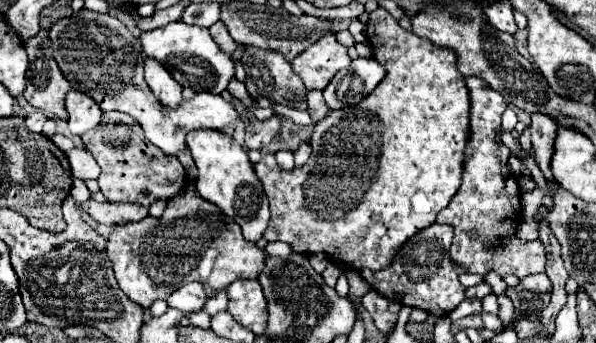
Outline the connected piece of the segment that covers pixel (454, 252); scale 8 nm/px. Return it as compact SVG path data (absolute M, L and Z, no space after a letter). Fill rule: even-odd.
M467 77L467 85L471 91L471 125L473 125L473 137L471 145L465 149L465 171L463 171L463 183L451 203L437 215L437 223L447 223L455 229L455 237L449 249L451 261L465 269L465 273L479 273L487 275L489 271L495 271L497 275L517 275L519 279L531 273L545 271L547 265L547 251L545 245L537 241L521 241L517 235L517 227L521 221L521 191L517 185L517 179L507 169L507 159L511 151L501 143L501 115L507 109L505 97L501 93L495 93L495 89L487 87L485 81L479 77ZM469 231L477 231L477 237L471 239Z

